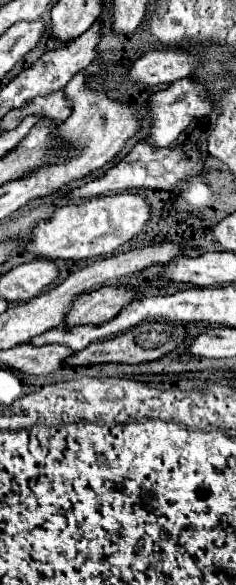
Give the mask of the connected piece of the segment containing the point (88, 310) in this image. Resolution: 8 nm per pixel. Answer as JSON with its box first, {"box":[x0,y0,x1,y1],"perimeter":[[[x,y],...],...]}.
{"box":[63,287,135,327],"perimeter":[[[101,287],[91,293],[79,295],[73,303],[69,313],[65,315],[63,323],[69,327],[85,325],[85,323],[105,323],[117,315],[117,311],[135,299],[135,291],[127,291],[121,287]]]}

